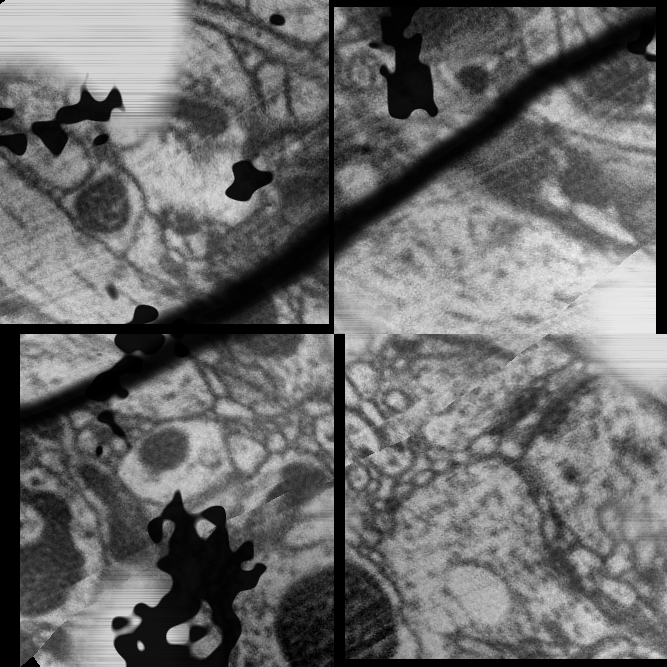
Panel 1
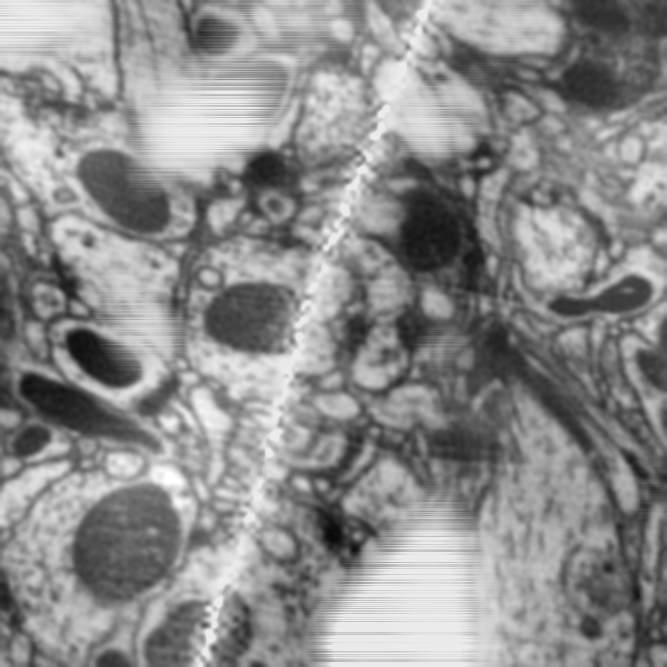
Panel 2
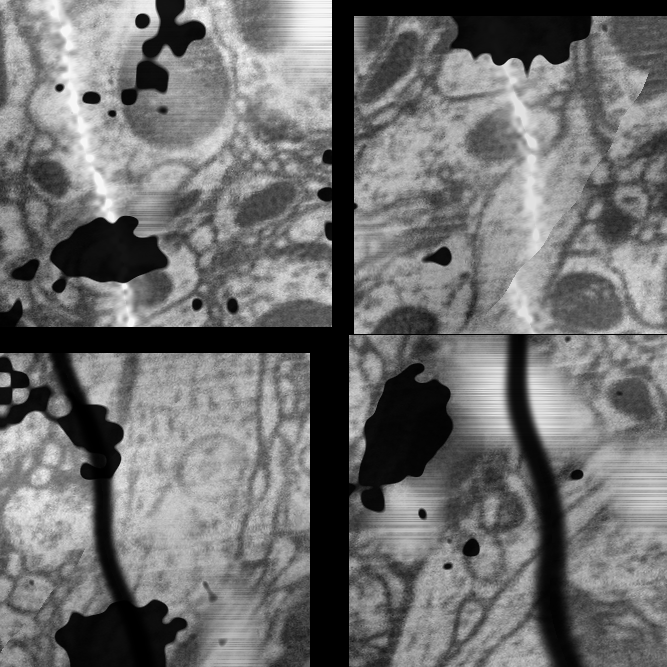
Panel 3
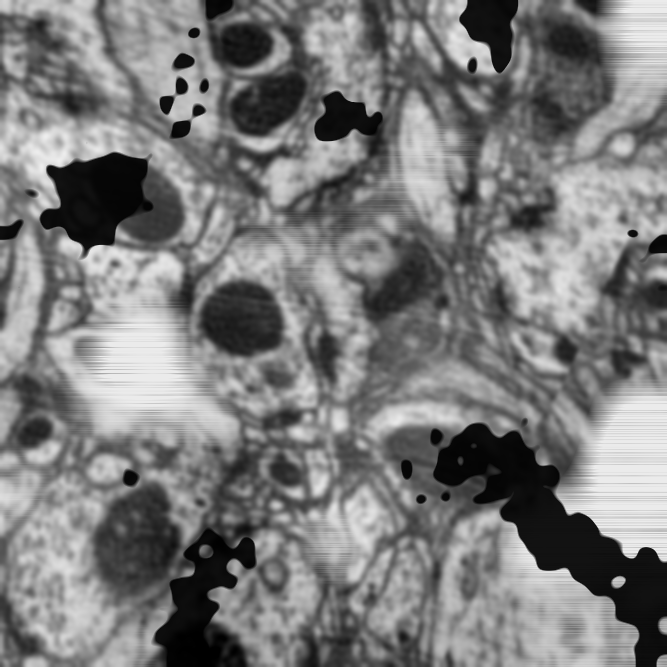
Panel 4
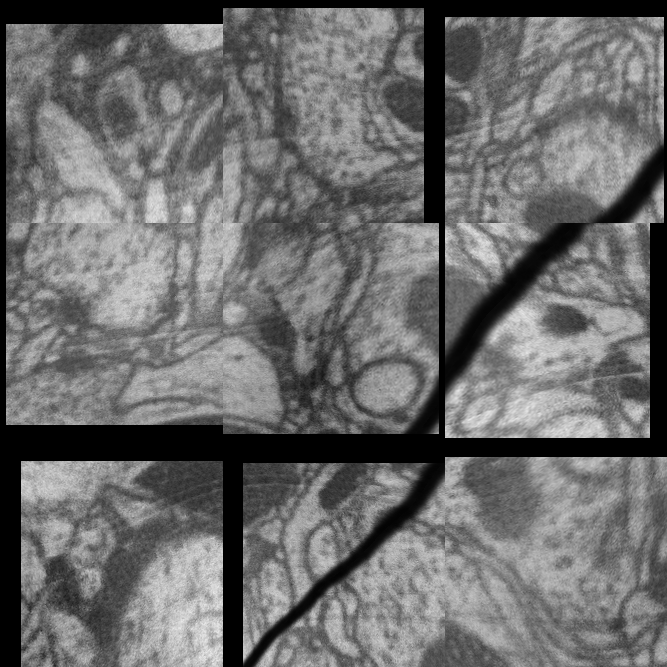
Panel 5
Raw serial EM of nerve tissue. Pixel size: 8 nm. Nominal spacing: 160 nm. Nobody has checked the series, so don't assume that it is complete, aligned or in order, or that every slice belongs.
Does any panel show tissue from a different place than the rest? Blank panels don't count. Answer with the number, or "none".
none

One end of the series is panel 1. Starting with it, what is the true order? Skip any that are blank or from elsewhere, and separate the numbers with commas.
1, 3, 2, 4, 5

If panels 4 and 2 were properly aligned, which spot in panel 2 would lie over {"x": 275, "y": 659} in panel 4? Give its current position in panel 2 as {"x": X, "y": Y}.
{"x": 283, "y": 639}

